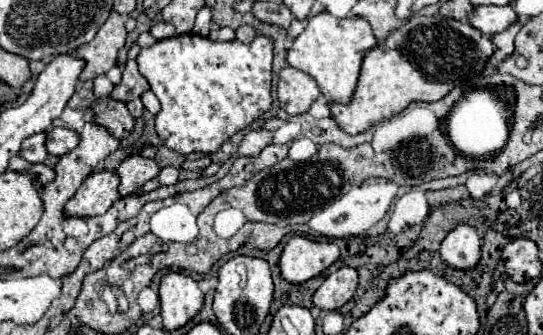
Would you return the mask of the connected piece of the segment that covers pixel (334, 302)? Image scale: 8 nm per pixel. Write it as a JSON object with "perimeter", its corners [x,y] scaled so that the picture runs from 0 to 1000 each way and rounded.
{"perimeter":[[[628,797],[610,815],[576,881],[576,910],[587,922],[628,922],[657,869],[657,803]]]}

